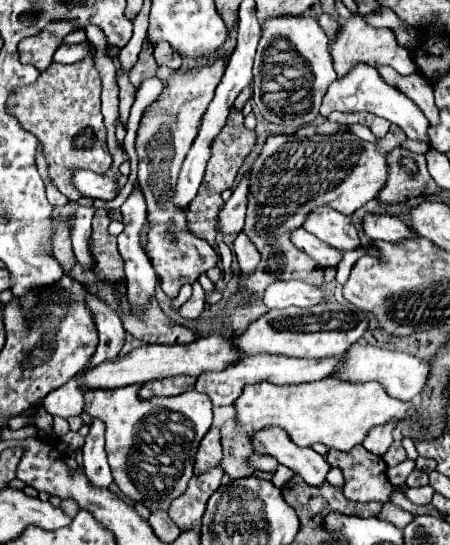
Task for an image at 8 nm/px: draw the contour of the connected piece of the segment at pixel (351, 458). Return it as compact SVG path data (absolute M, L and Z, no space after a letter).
M355 446L351 452L329 448L327 462L331 468L343 472L343 494L355 502L389 502L395 488L389 484L383 466L383 458L369 454L363 446Z

